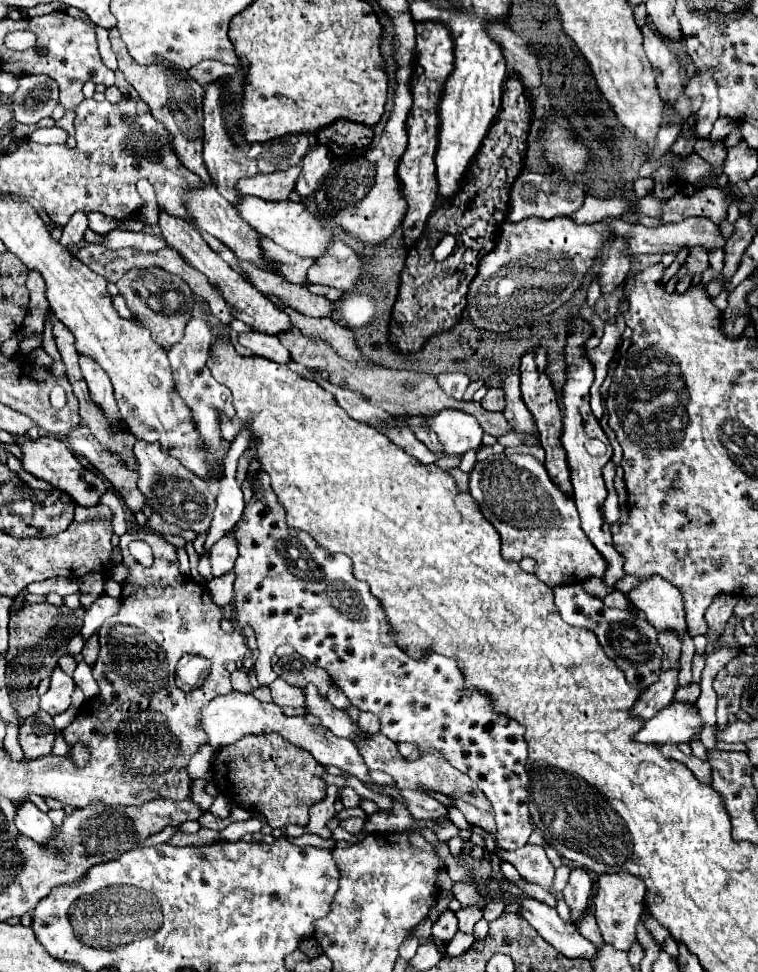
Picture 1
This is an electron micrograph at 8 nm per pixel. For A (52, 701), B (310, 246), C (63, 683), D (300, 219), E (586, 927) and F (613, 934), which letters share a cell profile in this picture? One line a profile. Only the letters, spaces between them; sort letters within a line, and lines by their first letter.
A C
B D
E
F

